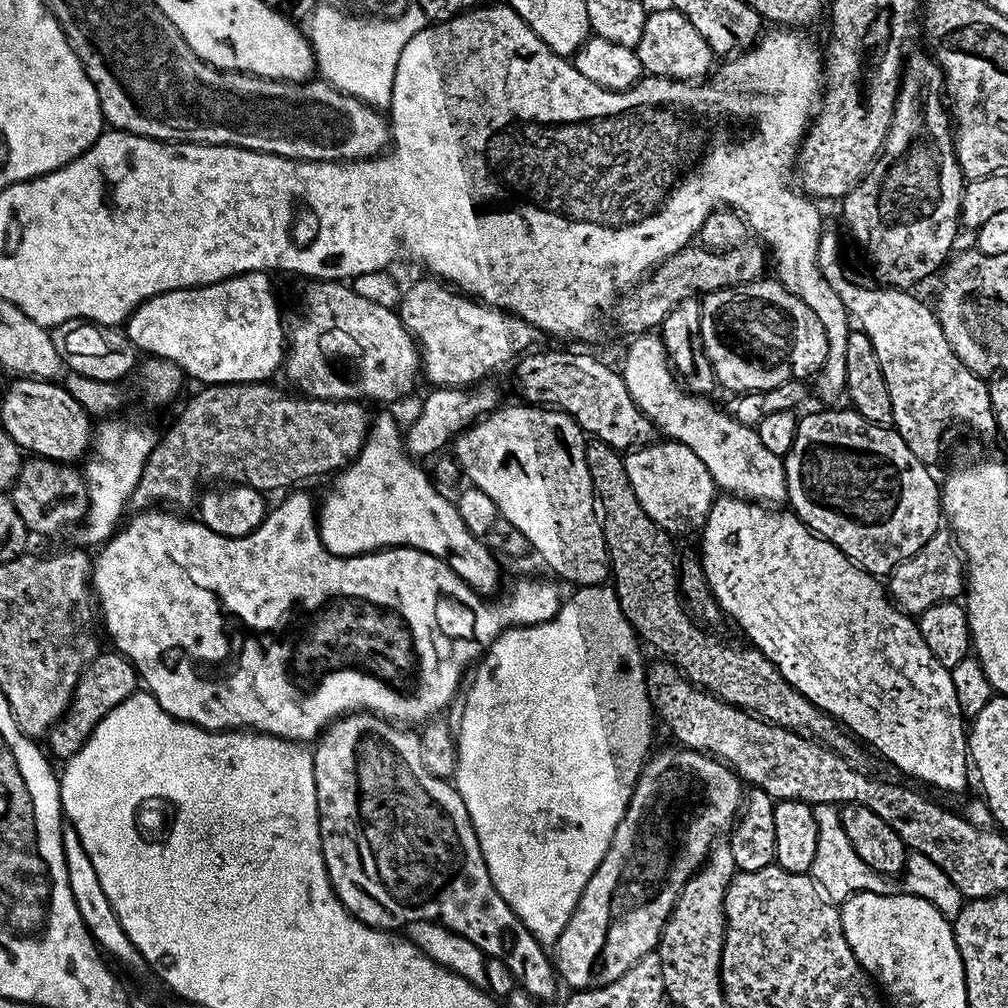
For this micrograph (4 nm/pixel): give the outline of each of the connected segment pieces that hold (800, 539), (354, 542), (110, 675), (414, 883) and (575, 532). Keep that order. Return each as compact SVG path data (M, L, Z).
M731 494L717 495L712 501L712 509L708 512L702 529L704 541L700 544L698 559L704 568L706 582L720 604L721 613L727 619L729 616L748 635L747 643L762 653L779 670L782 678L786 678L786 682L794 686L794 690L798 690L811 704L833 716L853 737L861 741L868 740L869 746L877 748L898 771L905 772L906 775L913 776L924 784L933 784L940 792L962 791L968 784L968 770L970 774L968 732L966 717L960 709L958 690L954 690L954 678L950 669L942 666L942 662L938 662L938 658L930 654L930 646L926 646L922 638L919 623L892 603L885 585L877 577L870 575L865 568L859 568L850 558L846 558L846 554L838 550L838 546L811 532L796 517L795 512L780 511L784 510L773 510L771 507L751 500L741 500Z
M380 410L377 416L375 413L362 450L347 468L341 468L331 477L332 485L329 486L324 501L321 504L319 501L318 527L325 550L335 556L359 556L366 552L397 546L417 548L446 562L446 566L450 566L450 570L454 570L454 574L458 574L458 578L466 581L476 592L495 593L501 587L501 561L488 549L487 543L481 537L466 530L466 524L462 522L455 503L451 499L447 500L432 485L431 478L424 473L424 468L420 465L423 463L408 455L402 428L396 425L395 418L388 412L391 411Z
M115 650L107 651L97 654L91 664L84 669L80 675L80 681L76 683L72 703L66 715L61 719L59 725L53 727L52 731L48 733L46 743L48 743L49 749L47 748L47 751L53 757L56 755L67 758L74 755L75 752L79 752L84 741L88 739L88 735L98 726L98 722L102 718L106 718L106 714L110 714L110 710L114 710L114 706L126 702L126 698L130 698L138 691L136 667L122 653Z
M366 711L345 714L338 720L332 721L323 732L320 733L311 749L312 765L314 766L314 786L316 787L316 797L318 798L318 810L320 811L320 845L322 846L322 858L326 862L328 877L332 883L334 894L340 897L342 906L353 916L355 920L360 920L364 924L371 924L385 930L400 930L407 925L410 920L433 920L458 934L462 938L470 938L474 946L478 946L484 952L485 957L501 960L510 966L510 974L514 974L517 985L525 992L535 996L537 1001L544 1002L556 992L558 985L558 973L553 961L546 953L545 945L540 944L534 938L530 930L510 910L506 898L498 894L494 882L490 878L490 870L484 861L484 855L478 842L478 834L472 825L470 814L466 810L466 802L458 794L455 783L449 782L442 777L432 776L430 770L426 768L422 760L422 746L420 737L415 731L404 726L397 726L393 721L385 720L379 714Z
M527 402L512 404L476 421L454 441L456 460L468 475L467 483L480 488L494 502L499 519L518 526L526 534L533 553L537 552L558 575L572 586L604 584L610 576L608 547L600 524L596 496L592 493L590 470L586 466L586 436L565 412Z

